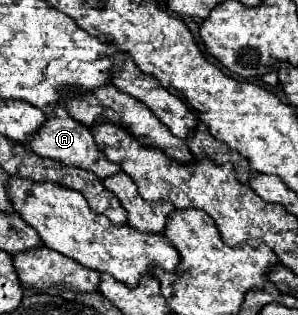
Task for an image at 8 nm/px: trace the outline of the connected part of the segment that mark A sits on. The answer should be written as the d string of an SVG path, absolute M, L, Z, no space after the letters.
M60 103L60 107L56 107L56 115L54 115L54 117L48 117L48 123L44 125L44 131L40 131L40 135L36 135L36 139L32 139L30 147L32 147L32 151L36 151L40 157L54 159L54 161L58 161L58 163L62 163L62 165L74 165L74 167L88 169L88 171L96 173L102 181L104 181L106 177L110 177L110 175L120 173L120 167L116 167L116 163L112 163L112 161L108 161L108 159L104 157L104 153L98 149L90 127L86 127L86 125L82 125L80 121L72 119L62 103Z

